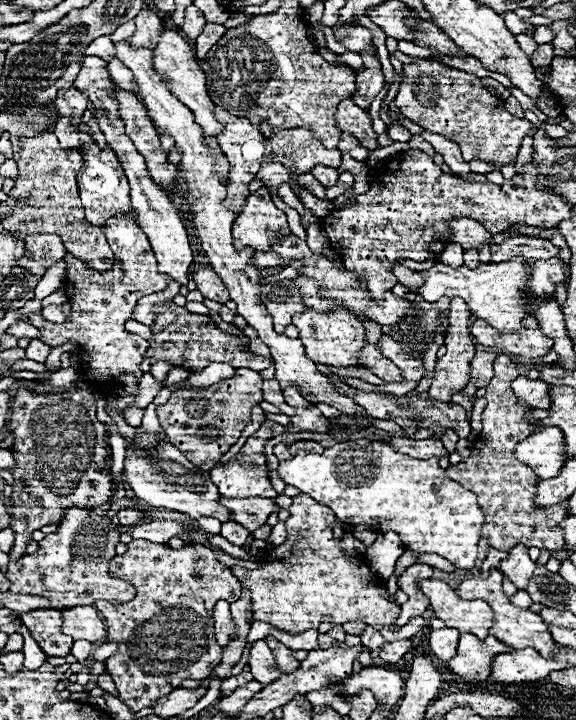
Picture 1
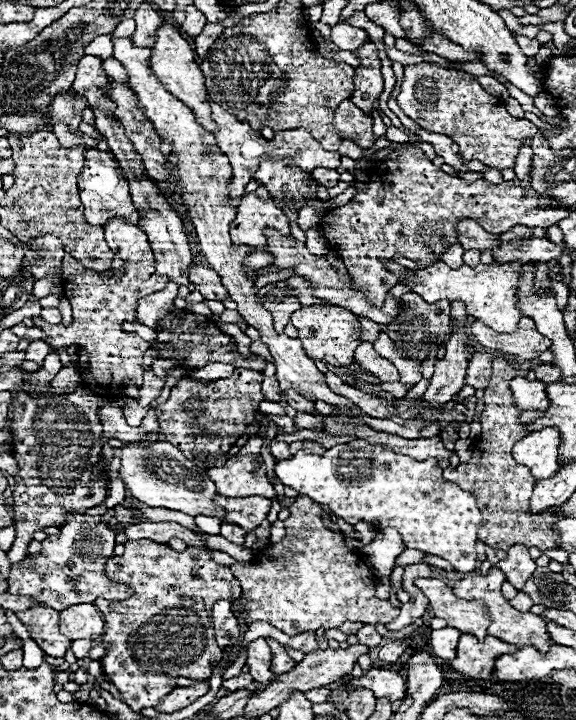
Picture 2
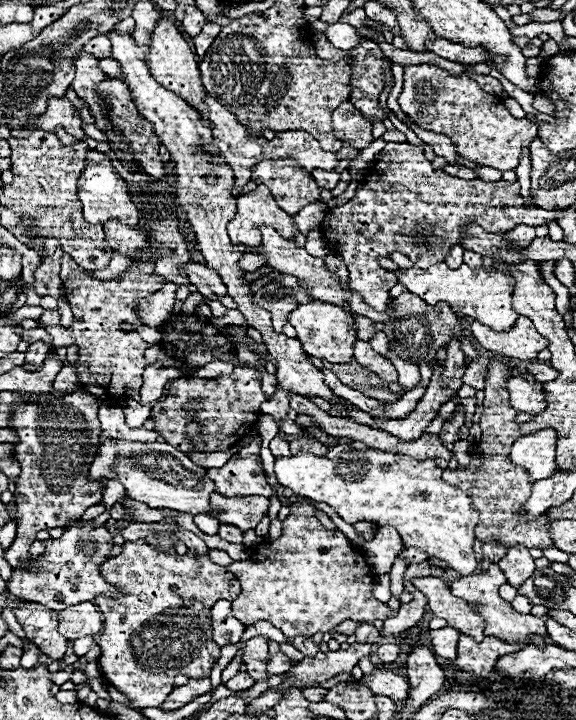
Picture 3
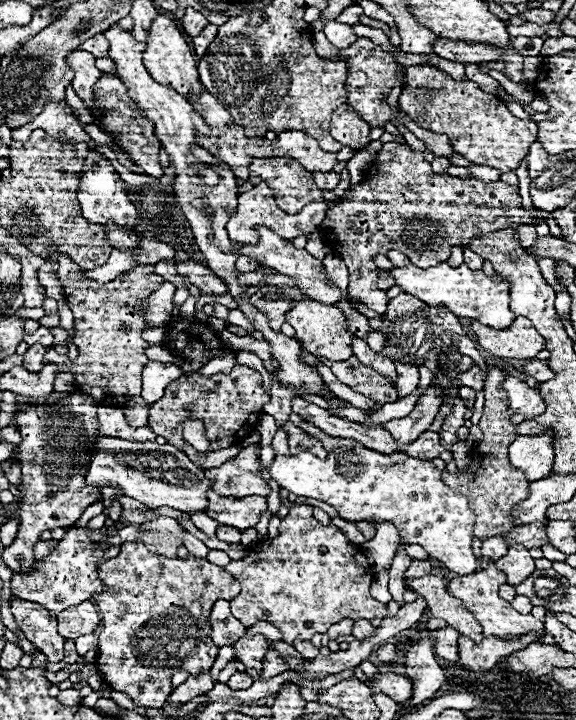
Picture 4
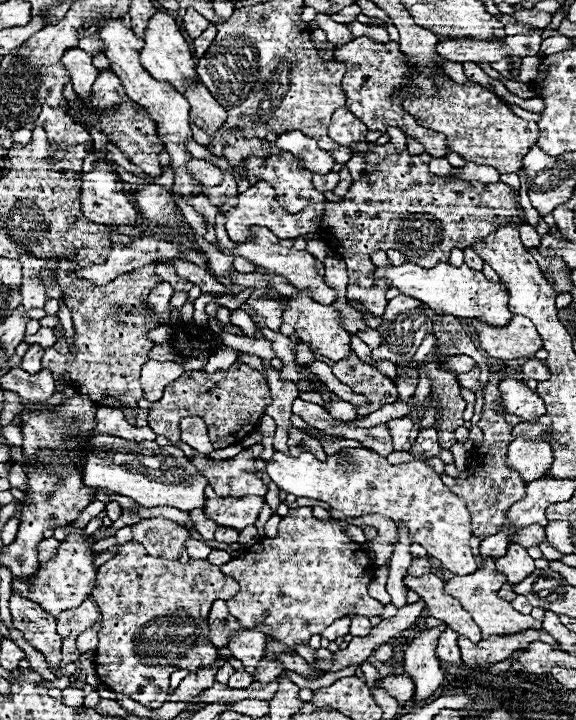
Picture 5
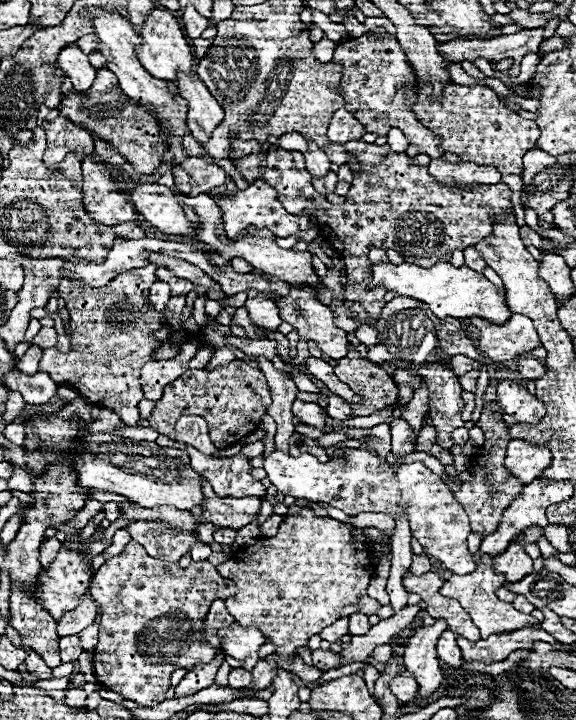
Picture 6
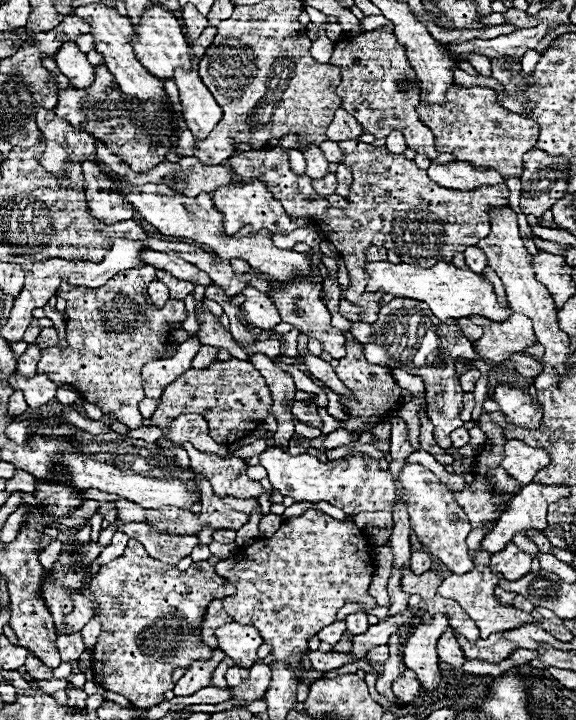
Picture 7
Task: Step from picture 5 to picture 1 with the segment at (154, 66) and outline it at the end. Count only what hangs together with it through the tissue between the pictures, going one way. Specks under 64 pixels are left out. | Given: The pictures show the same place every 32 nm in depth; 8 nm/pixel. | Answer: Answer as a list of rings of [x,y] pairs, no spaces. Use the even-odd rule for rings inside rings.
[[[164,28],[162,36],[160,36],[160,42],[156,46],[156,52],[154,52],[154,66],[162,76],[168,78],[170,90],[174,90],[178,100],[182,100],[194,112],[196,122],[204,130],[204,136],[206,138],[216,138],[218,134],[222,134],[222,124],[214,116],[214,102],[212,102],[212,98],[208,96],[208,90],[206,90],[206,76],[204,76],[204,72],[202,72],[202,68],[196,60],[194,50],[184,42],[184,38],[176,30]]]

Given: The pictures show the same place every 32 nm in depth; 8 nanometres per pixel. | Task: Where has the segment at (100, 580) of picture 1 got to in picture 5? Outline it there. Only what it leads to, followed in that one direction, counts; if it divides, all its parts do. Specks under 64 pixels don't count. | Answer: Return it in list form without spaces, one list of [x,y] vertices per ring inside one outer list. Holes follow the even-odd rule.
[[[76,530],[76,532],[66,534],[66,538],[60,542],[56,554],[46,564],[40,564],[38,570],[30,578],[26,578],[26,580],[14,578],[12,580],[12,590],[18,592],[20,596],[28,598],[28,600],[42,604],[42,608],[46,608],[46,612],[50,612],[56,618],[58,618],[60,612],[64,612],[68,608],[76,608],[98,586],[96,584],[94,560],[100,552],[94,552],[92,544],[102,540],[102,538],[104,538],[102,532],[96,532],[92,536],[86,536],[84,530]]]

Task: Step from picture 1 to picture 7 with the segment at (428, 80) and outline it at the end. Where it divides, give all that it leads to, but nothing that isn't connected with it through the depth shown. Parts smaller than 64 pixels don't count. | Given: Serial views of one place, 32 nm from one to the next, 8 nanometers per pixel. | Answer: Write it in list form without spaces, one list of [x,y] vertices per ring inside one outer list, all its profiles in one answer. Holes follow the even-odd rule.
[[[452,84],[446,90],[444,104],[426,104],[426,90],[420,94],[420,104],[416,106],[418,118],[434,132],[438,152],[450,152],[462,162],[470,162],[482,168],[494,168],[502,176],[522,174],[522,156],[536,146],[538,124],[522,114],[514,114],[498,104],[496,92],[492,88],[462,88]]]

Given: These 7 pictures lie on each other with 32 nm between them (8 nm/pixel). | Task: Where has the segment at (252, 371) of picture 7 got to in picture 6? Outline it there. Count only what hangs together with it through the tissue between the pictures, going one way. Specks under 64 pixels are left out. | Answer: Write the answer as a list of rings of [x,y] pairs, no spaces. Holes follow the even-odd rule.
[[[234,360],[226,368],[216,368],[212,372],[186,370],[178,380],[170,382],[164,388],[162,400],[156,402],[148,422],[150,428],[174,440],[174,432],[176,432],[174,424],[178,422],[178,416],[186,416],[186,414],[202,416],[208,422],[212,442],[218,448],[226,448],[252,434],[260,426],[262,416],[266,414],[266,408],[270,404],[272,398],[264,374],[242,360]]]

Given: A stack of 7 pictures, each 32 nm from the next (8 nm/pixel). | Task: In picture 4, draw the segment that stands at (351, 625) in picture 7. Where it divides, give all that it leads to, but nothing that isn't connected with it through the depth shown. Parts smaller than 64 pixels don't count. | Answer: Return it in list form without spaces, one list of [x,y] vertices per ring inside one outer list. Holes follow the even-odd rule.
[[[356,620],[352,636],[356,636],[358,640],[366,640],[366,638],[372,638],[372,636],[374,636],[374,630],[376,630],[376,628],[374,628],[368,620]]]

